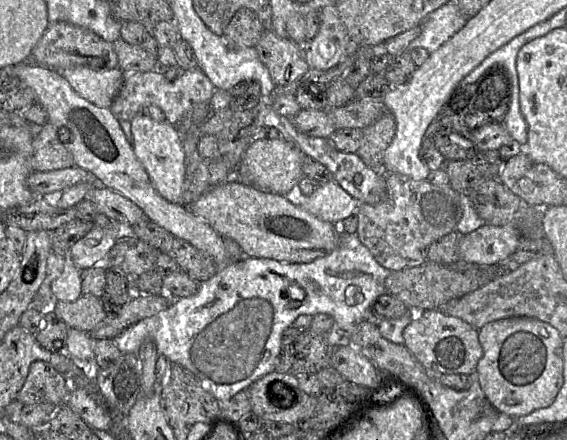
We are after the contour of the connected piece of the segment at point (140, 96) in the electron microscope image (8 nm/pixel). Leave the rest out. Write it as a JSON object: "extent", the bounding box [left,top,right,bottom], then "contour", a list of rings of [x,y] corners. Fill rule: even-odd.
{"extent":[109,68,215,126],"contour":[[[198,68],[183,71],[180,77],[174,81],[167,80],[159,69],[126,73],[123,85],[109,109],[117,120],[131,122],[135,116],[142,113],[144,107],[155,105],[162,110],[166,121],[176,126],[192,106],[210,102],[214,91],[215,87],[211,80]]]}

